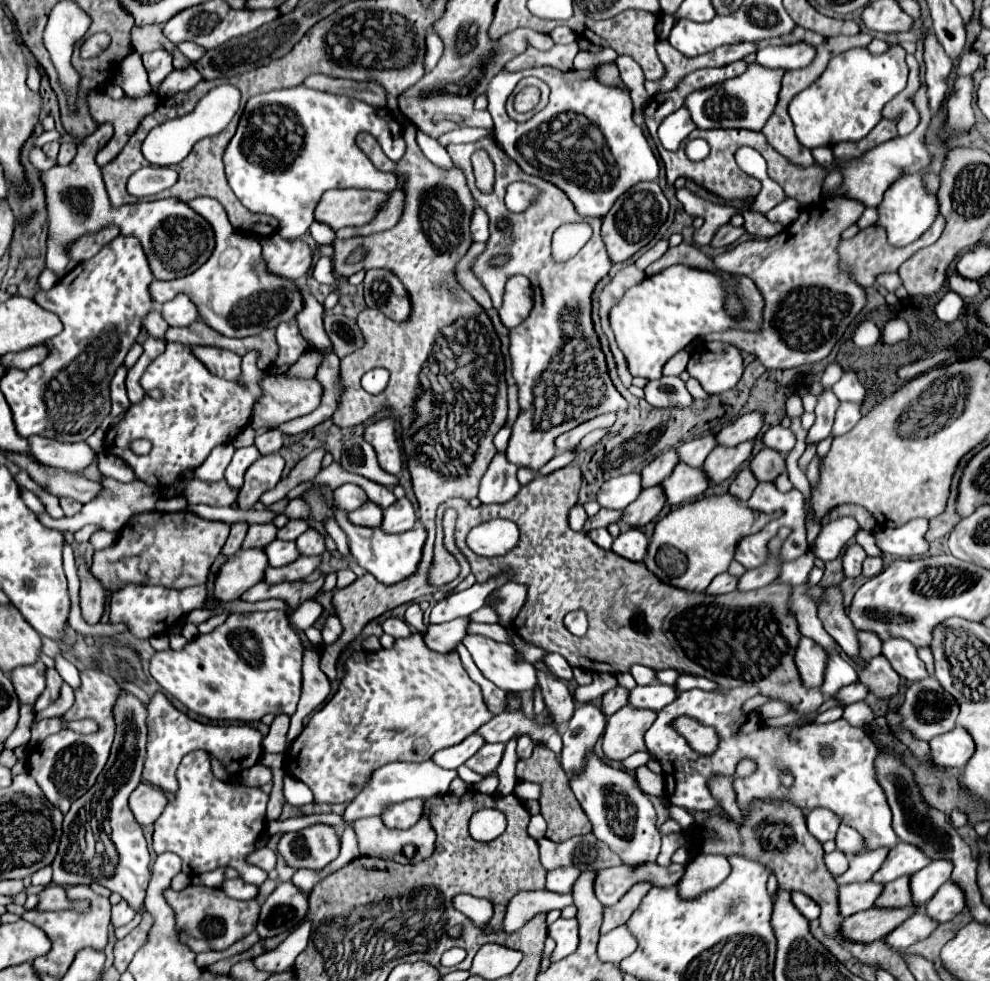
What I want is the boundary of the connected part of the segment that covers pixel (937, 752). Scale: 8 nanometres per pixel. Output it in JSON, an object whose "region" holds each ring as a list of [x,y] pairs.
{"region":[[[955,727],[953,731],[939,735],[929,741],[931,745],[931,761],[941,767],[957,767],[963,769],[973,757],[973,737],[965,733],[965,729]]]}

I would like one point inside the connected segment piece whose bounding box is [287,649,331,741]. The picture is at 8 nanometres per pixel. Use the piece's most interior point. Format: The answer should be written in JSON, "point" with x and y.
{"point":[316,687]}

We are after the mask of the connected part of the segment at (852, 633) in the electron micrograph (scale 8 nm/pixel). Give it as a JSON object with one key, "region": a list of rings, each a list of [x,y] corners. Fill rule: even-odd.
{"region":[[[831,587],[825,591],[825,603],[819,605],[819,619],[823,621],[825,631],[841,645],[845,655],[851,661],[857,661],[859,659],[857,629],[853,629],[853,623],[849,621],[849,617],[845,617],[839,587]]]}

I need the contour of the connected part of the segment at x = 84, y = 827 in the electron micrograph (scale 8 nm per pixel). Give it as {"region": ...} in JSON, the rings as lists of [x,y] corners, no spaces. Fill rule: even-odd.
{"region":[[[123,691],[113,707],[117,735],[111,755],[97,783],[79,797],[63,821],[63,837],[53,861],[55,885],[91,885],[97,881],[113,893],[119,893],[135,913],[141,913],[145,891],[149,883],[149,851],[141,825],[137,825],[131,809],[129,795],[141,783],[145,747],[147,747],[147,705],[133,693]]]}

